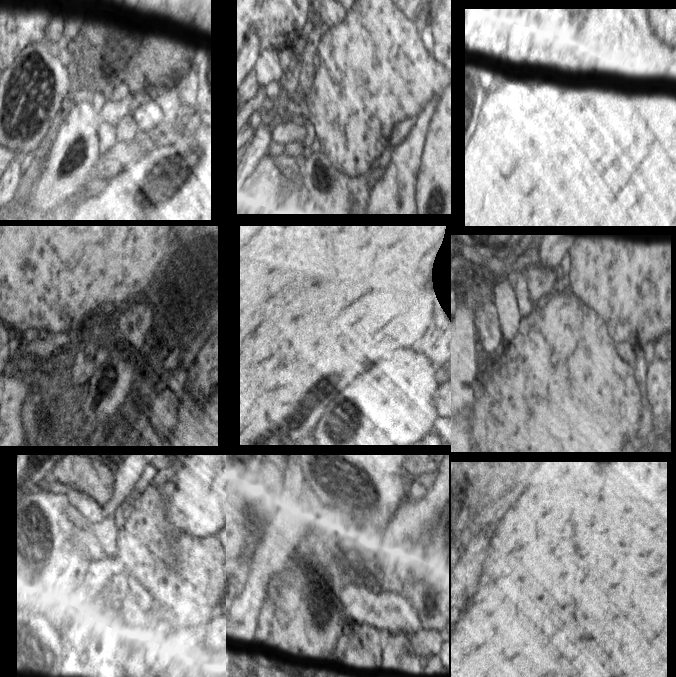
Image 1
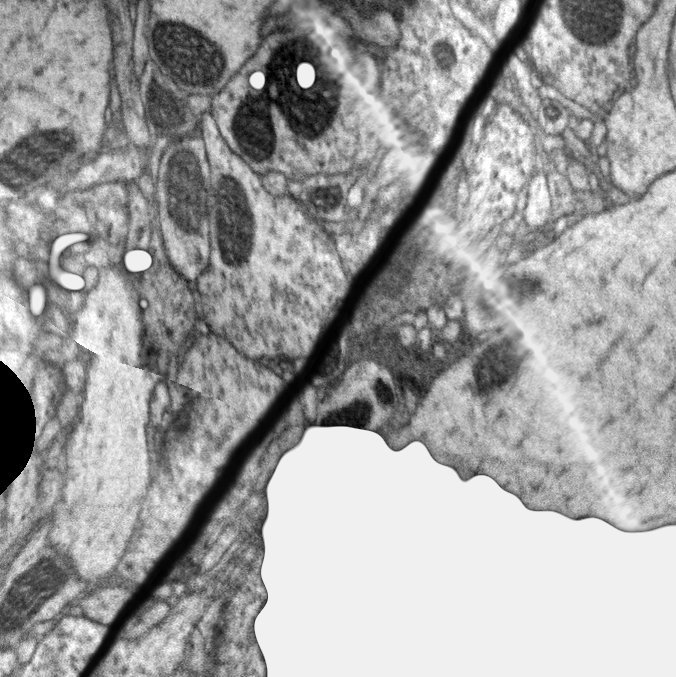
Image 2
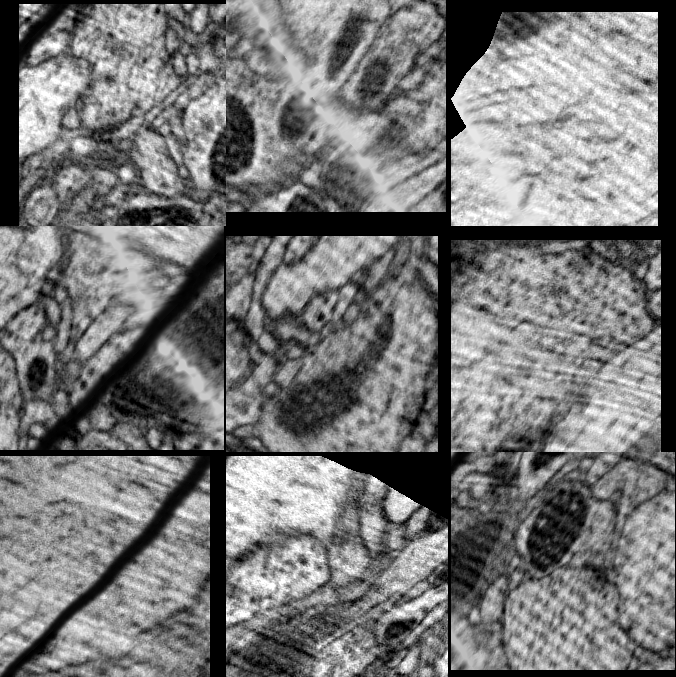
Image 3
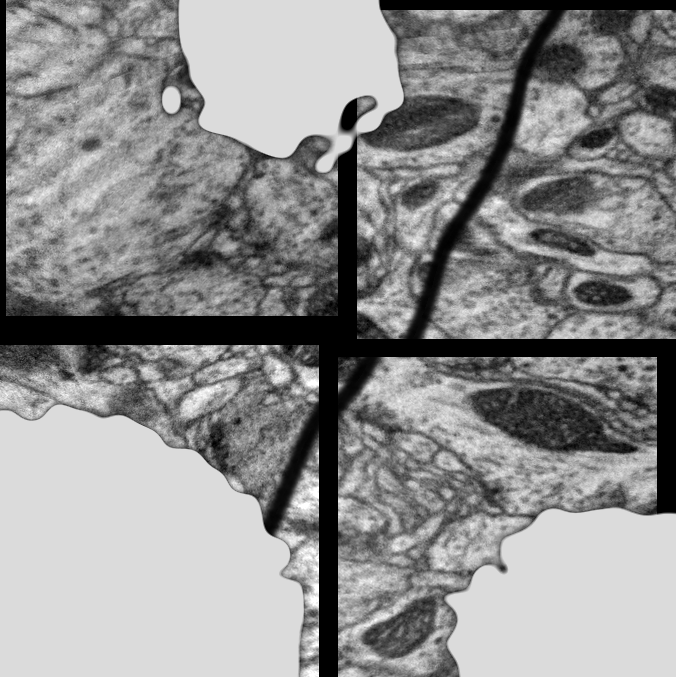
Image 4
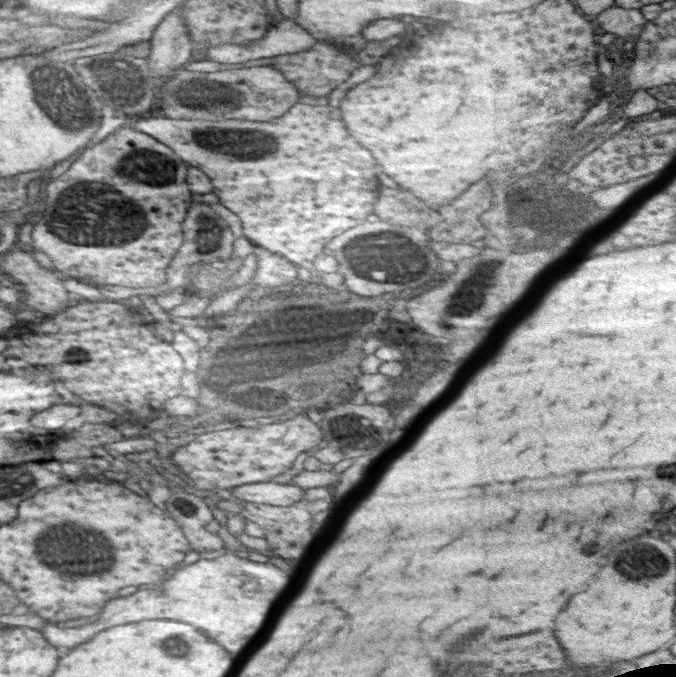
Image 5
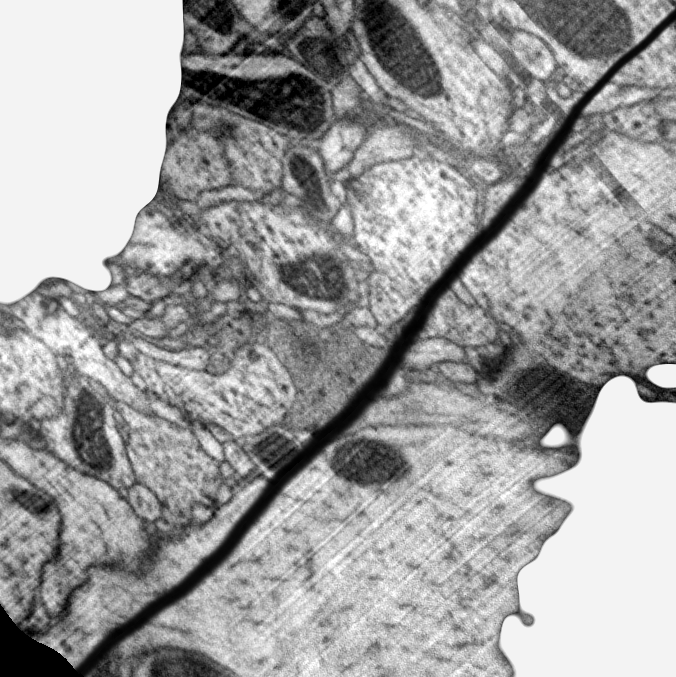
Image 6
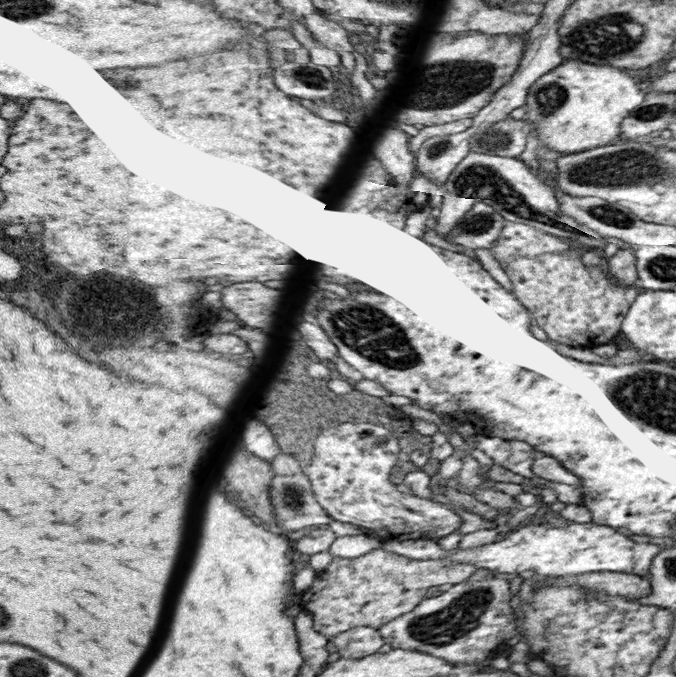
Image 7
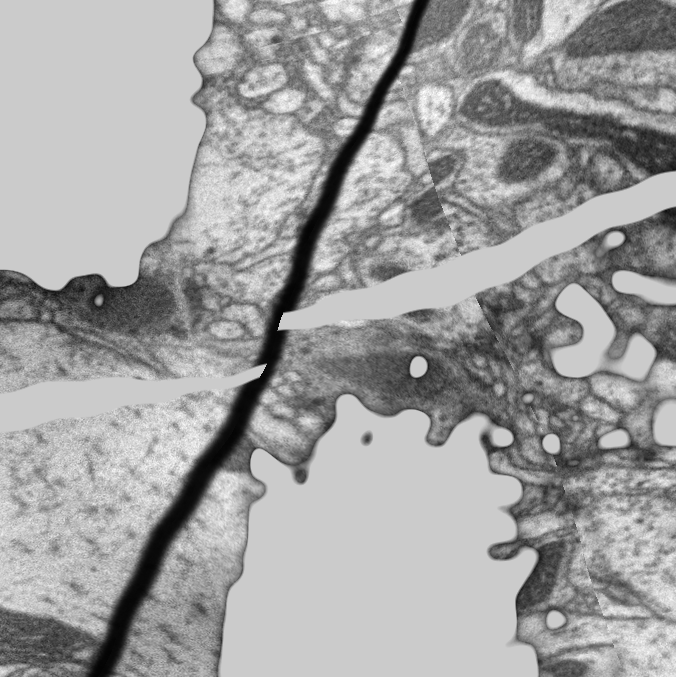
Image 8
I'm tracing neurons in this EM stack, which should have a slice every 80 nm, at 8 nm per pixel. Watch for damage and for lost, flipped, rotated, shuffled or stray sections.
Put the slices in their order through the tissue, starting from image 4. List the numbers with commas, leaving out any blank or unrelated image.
4, 7, 6, 8, 1, 3, 5, 2

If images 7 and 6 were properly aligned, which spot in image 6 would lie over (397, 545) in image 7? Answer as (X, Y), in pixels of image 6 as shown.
(174, 411)

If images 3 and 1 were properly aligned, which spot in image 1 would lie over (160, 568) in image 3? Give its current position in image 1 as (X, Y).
(536, 555)

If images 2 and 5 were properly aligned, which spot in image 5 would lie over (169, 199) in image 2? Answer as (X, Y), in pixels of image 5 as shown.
(216, 80)

